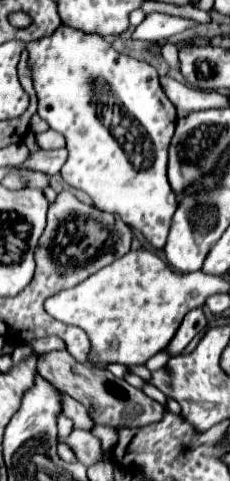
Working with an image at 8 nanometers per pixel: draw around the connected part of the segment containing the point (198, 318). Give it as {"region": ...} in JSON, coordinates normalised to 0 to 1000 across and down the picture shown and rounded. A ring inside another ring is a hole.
{"region":[[[839,642],[839,647],[822,647],[822,651],[804,655],[787,680],[770,684],[761,701],[743,705],[735,721],[717,721],[717,734],[735,734],[743,742],[778,738],[778,734],[830,713],[830,705],[839,705],[865,688],[883,688],[891,676],[900,676],[900,663],[891,663],[891,655],[883,655],[874,642]]]}

